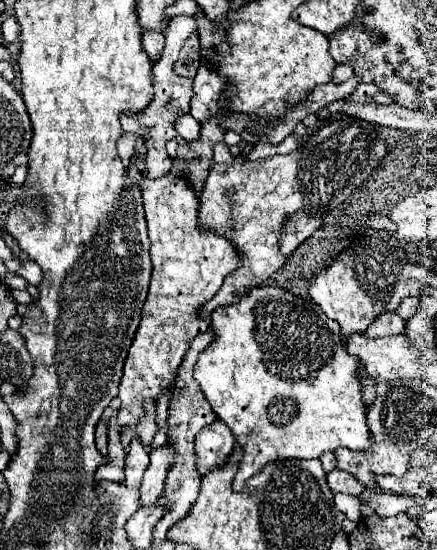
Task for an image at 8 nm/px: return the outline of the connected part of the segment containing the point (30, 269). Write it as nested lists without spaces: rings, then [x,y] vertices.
[[[23,258],[23,268],[17,270],[17,274],[19,274],[21,278],[25,278],[25,280],[27,280],[29,284],[33,284],[33,286],[41,286],[43,272],[41,272],[41,268],[39,268],[35,262],[29,262],[29,260]]]

